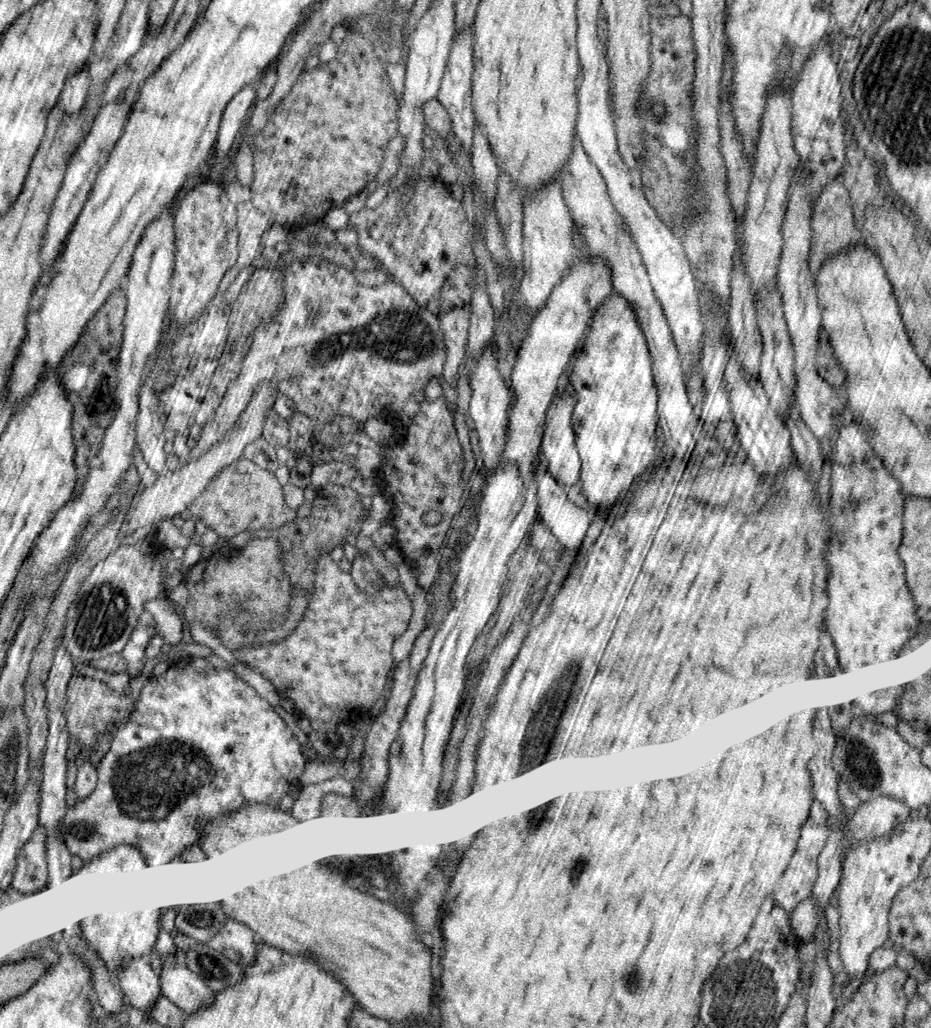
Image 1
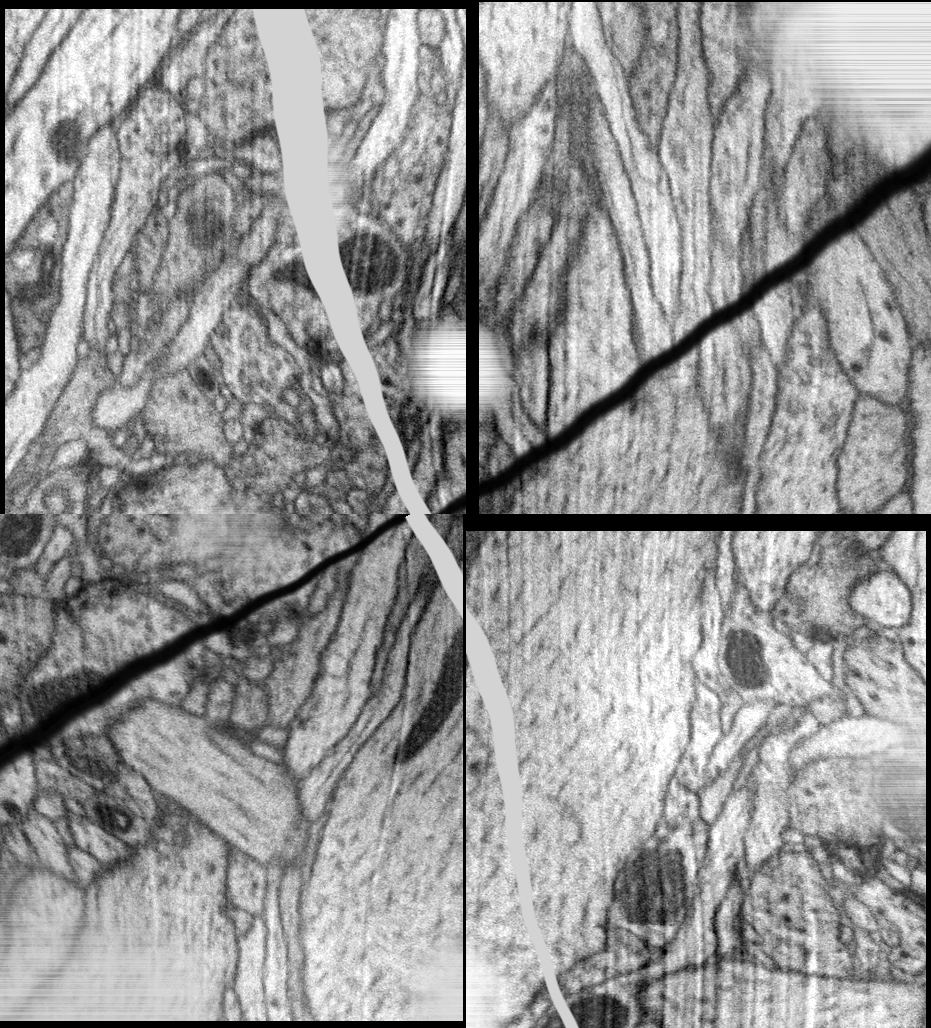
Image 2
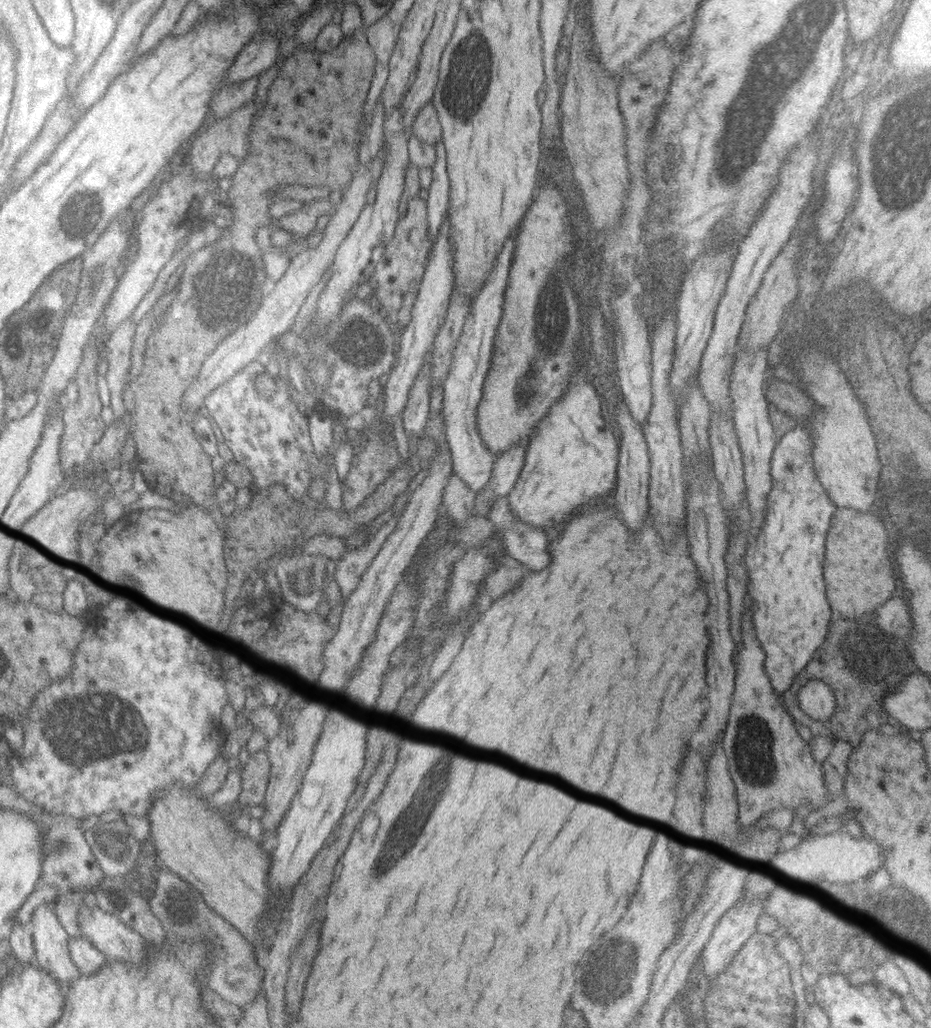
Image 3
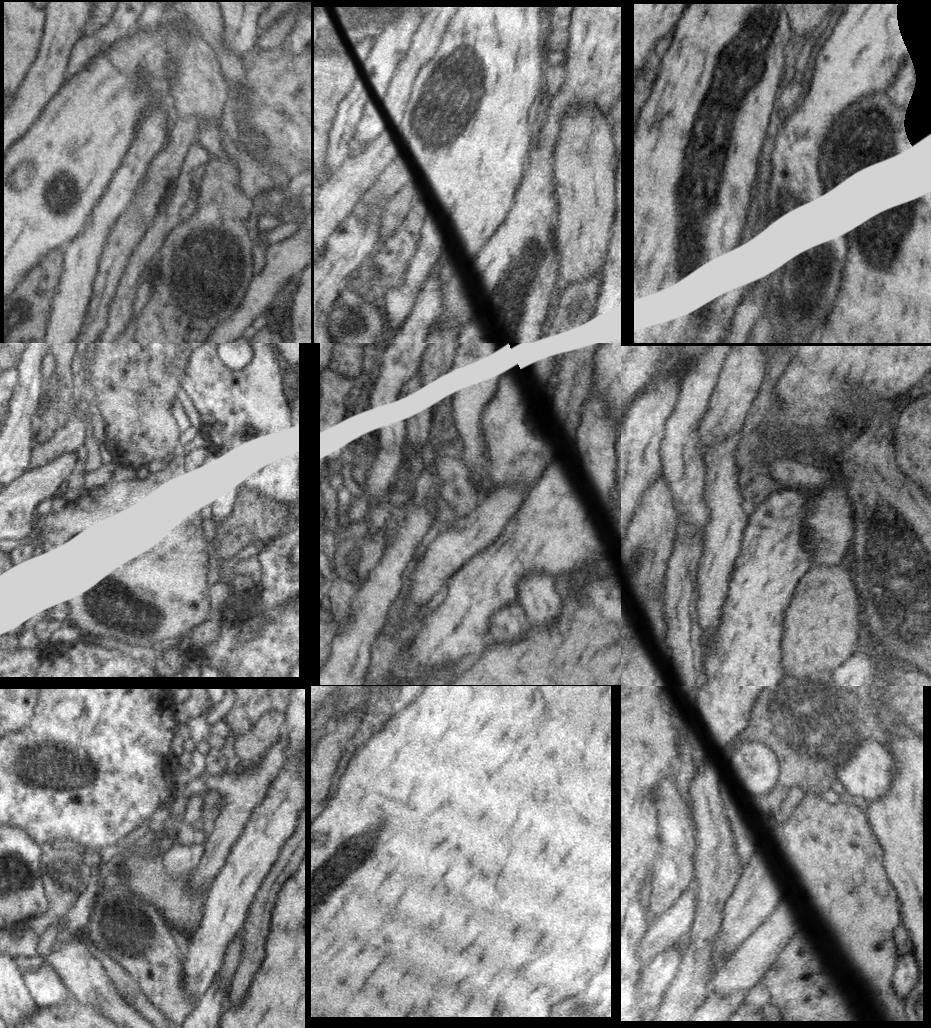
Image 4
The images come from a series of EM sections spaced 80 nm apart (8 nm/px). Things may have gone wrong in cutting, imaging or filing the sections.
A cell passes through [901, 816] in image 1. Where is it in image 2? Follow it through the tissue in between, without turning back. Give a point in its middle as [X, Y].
[745, 722]

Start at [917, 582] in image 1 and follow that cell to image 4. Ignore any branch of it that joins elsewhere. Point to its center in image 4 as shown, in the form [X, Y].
[821, 627]

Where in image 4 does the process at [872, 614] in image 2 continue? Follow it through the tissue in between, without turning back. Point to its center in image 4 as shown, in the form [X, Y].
[870, 771]

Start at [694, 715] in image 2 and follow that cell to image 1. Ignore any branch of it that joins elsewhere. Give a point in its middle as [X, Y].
[795, 884]

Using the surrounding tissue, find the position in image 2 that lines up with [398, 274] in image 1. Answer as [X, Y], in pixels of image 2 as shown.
[375, 196]

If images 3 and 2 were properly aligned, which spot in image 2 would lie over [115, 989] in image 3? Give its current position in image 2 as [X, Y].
[131, 904]

